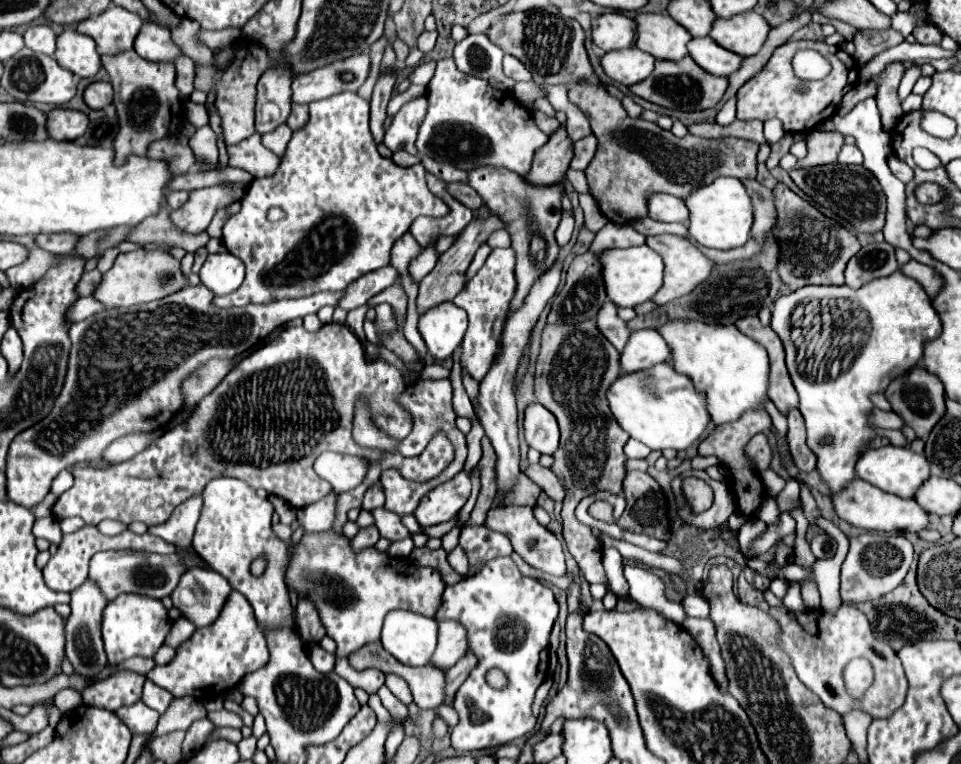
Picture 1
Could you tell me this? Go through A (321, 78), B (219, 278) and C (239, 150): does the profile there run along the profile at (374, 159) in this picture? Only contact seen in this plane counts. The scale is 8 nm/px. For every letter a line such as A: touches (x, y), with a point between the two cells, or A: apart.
A: touches (333, 94)
B: touches (244, 274)
C: touches (272, 174)

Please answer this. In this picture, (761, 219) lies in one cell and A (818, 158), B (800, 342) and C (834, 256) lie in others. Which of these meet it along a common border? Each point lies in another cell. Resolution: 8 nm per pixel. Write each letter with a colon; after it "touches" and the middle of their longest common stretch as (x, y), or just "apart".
A: apart
B: apart
C: touches (776, 211)

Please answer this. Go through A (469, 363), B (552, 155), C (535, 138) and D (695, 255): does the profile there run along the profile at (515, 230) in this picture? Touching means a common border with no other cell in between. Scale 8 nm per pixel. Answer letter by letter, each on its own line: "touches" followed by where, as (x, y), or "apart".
A: touches (515, 281)
B: touches (539, 186)
C: touches (497, 166)
D: apart

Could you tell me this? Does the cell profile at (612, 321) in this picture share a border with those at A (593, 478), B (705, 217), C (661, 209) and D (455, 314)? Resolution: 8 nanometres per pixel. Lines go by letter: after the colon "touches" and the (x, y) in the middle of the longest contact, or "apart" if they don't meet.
A: touches (605, 337)
B: apart
C: apart
D: apart

